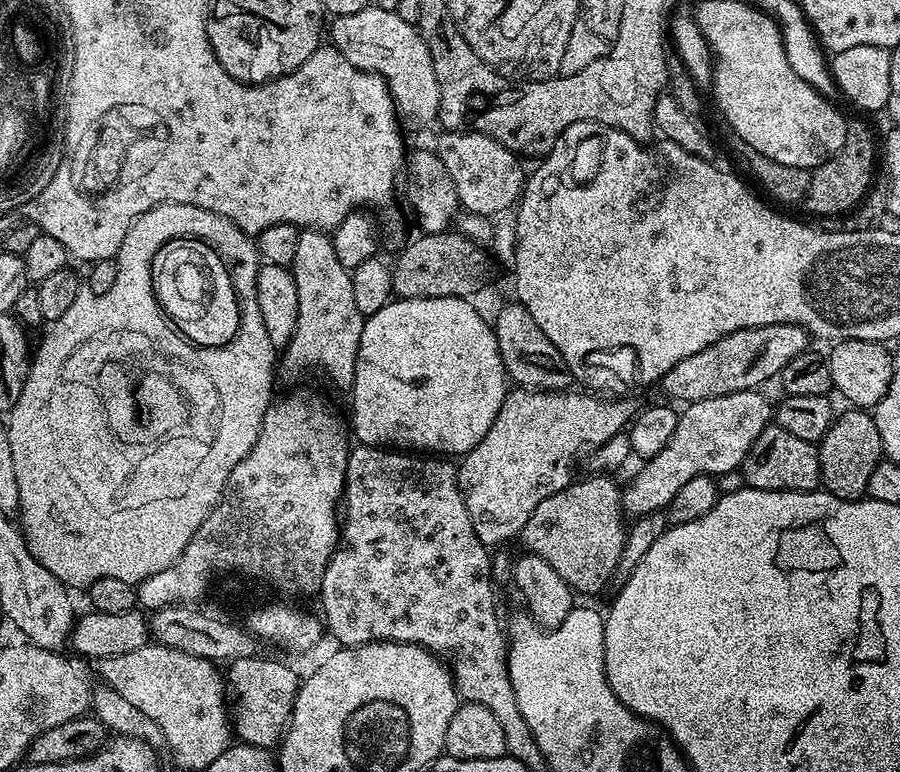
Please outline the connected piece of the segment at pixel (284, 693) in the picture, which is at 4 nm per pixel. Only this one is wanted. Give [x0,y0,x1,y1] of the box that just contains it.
[226,654,302,750]

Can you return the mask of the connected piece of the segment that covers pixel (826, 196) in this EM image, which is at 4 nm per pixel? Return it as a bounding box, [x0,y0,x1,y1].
[802,119,878,216]

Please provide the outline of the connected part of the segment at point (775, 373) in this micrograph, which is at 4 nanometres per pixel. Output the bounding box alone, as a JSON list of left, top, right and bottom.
[658,324,810,405]

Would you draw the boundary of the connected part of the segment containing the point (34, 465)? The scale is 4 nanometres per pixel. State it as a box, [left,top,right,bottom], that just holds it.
[6,204,278,589]

